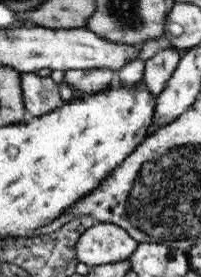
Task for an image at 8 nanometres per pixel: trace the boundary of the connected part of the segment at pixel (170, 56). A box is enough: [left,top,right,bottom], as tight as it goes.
[144,46,181,95]

